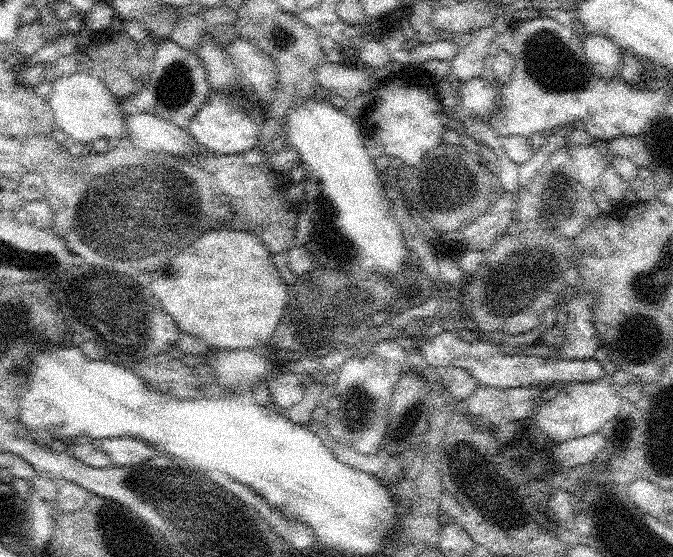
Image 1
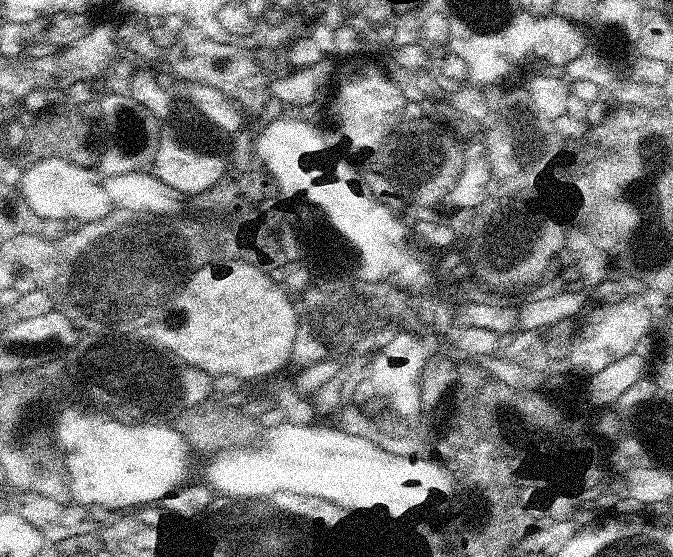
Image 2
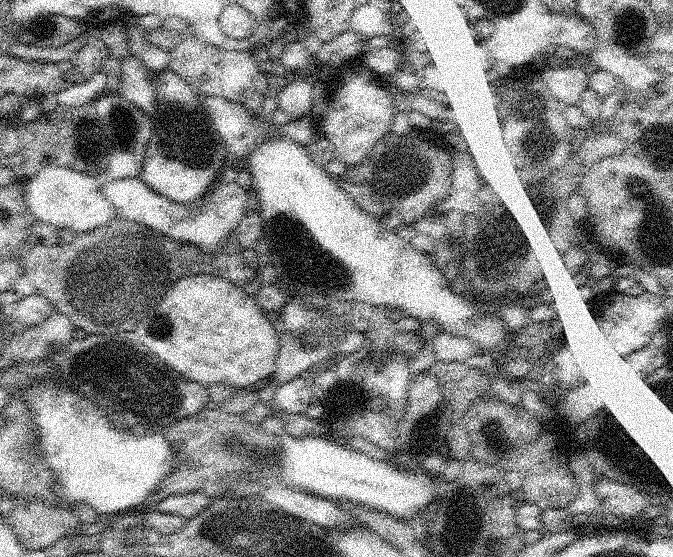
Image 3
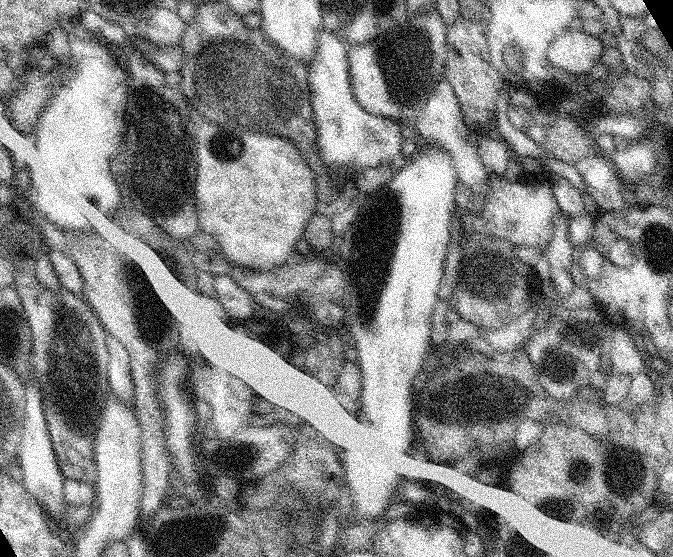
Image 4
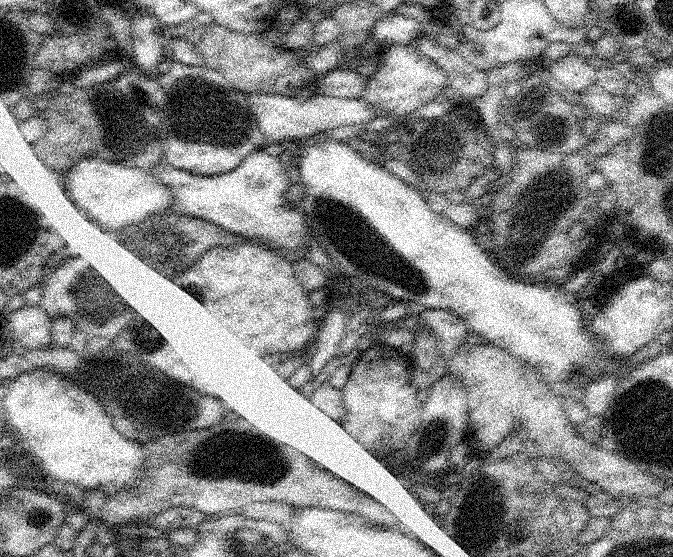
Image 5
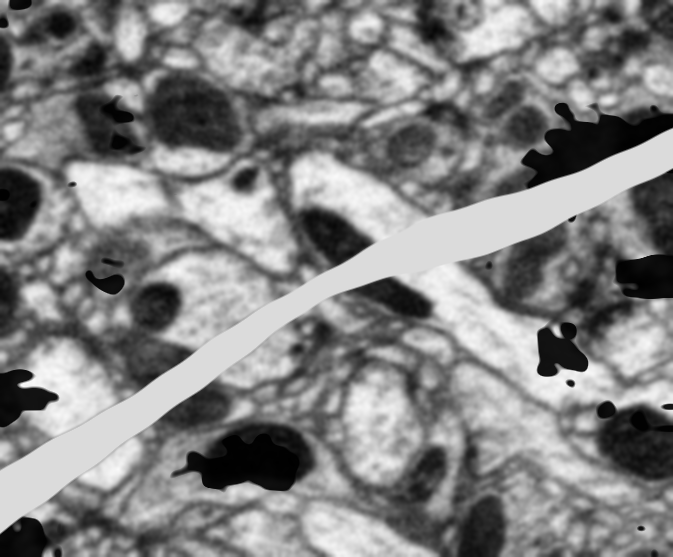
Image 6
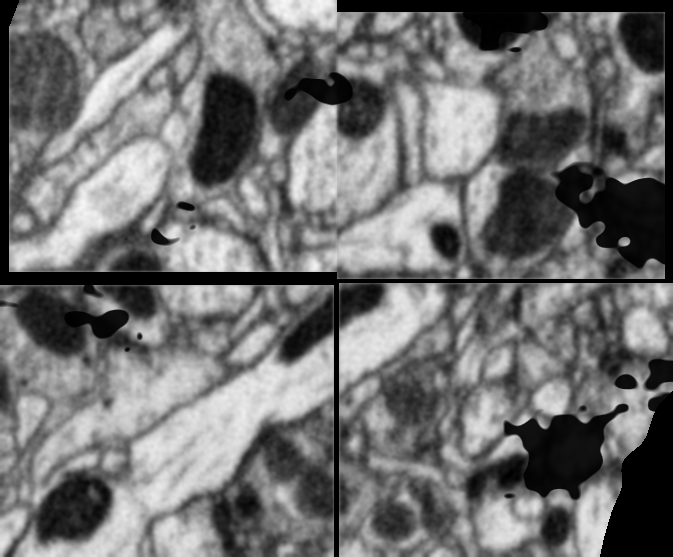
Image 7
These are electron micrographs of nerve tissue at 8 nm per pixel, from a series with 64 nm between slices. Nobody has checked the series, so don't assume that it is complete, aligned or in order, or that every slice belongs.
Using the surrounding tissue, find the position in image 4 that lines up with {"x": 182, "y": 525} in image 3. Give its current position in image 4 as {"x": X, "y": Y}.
{"x": 47, "y": 278}

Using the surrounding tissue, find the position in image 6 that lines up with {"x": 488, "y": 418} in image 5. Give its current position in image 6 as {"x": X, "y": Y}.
{"x": 485, "y": 436}

